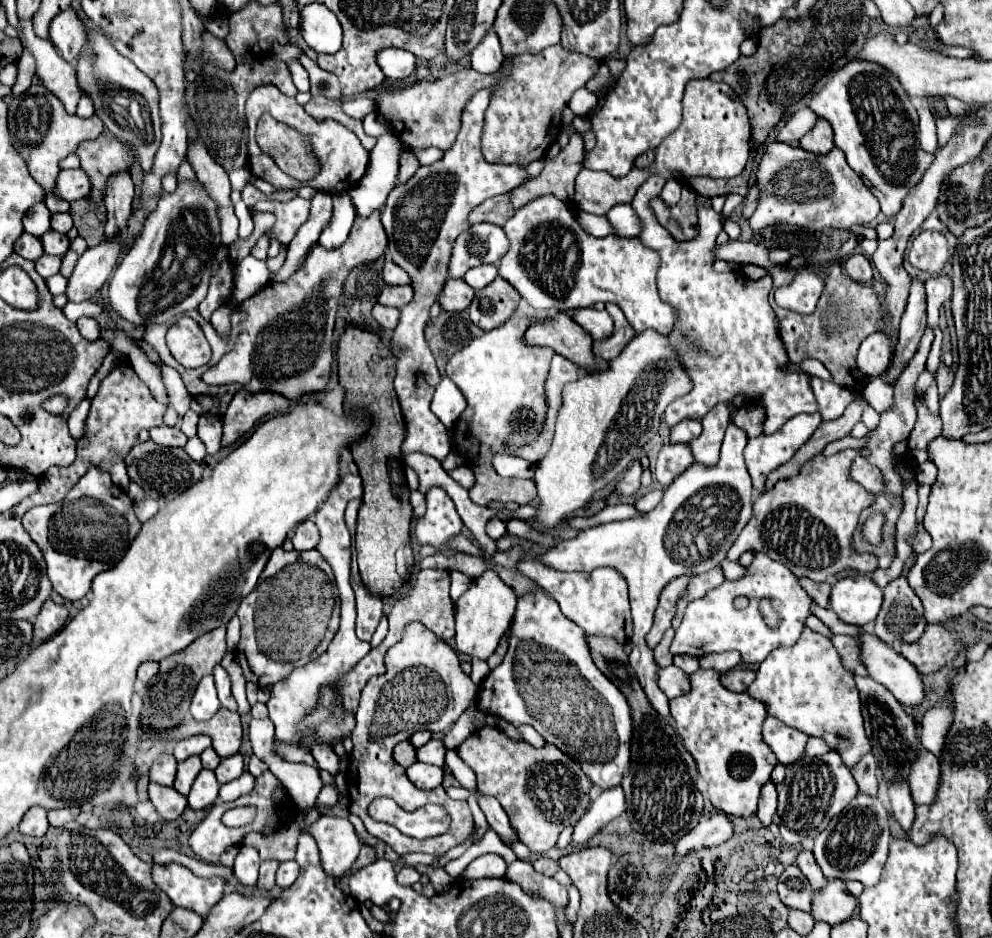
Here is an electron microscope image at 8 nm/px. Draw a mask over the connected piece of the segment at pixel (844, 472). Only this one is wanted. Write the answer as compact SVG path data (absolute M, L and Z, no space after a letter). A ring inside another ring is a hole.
M842 450L830 458L826 458L826 456L812 458L812 462L806 462L802 466L802 470L796 478L780 480L780 482L776 482L776 486L772 490L768 490L768 494L760 494L760 498L754 502L754 512L752 512L750 522L740 532L740 536L728 550L726 558L736 562L748 550L764 552L772 560L778 560L780 564L788 566L792 570L792 574L806 576L816 582L824 582L830 576L834 576L846 568L854 568L860 574L876 570L876 562L878 562L876 556L854 554L850 548L852 532L858 526L858 516L866 506L872 504L872 494L848 476L850 464L856 454L858 454L858 450Z

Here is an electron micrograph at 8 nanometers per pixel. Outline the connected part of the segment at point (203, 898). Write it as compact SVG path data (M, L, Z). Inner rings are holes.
M154 864L152 866L154 884L168 894L174 906L188 908L202 918L222 900L226 880L220 876L198 878L182 864Z

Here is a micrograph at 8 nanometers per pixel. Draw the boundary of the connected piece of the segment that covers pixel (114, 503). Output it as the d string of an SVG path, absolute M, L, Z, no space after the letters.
M92 466L80 480L78 484L64 496L64 500L46 504L46 506L34 506L22 516L22 526L30 534L30 538L38 544L40 552L44 554L46 560L46 574L54 586L54 590L64 598L64 600L82 600L90 592L90 584L96 574L106 572L114 568L122 556L126 554L130 542L136 538L140 532L140 520L134 514L134 502L128 498L128 494L114 486L110 480L110 474L102 470L100 466Z

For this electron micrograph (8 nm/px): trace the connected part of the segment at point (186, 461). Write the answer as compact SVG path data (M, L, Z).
M152 440L134 444L126 456L126 466L128 466L130 480L140 484L148 498L156 498L156 500L176 498L178 494L188 490L194 482L198 482L204 474L204 468L198 462L194 462L182 448L166 448Z

